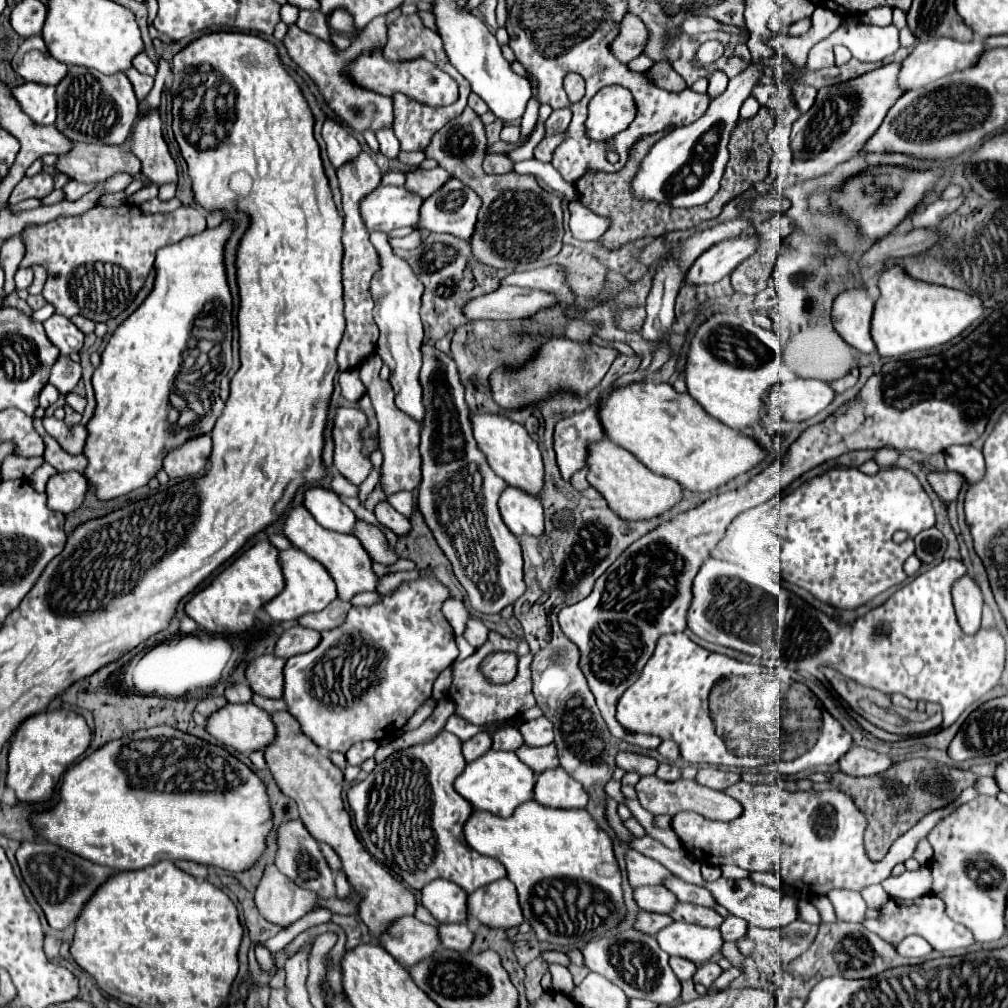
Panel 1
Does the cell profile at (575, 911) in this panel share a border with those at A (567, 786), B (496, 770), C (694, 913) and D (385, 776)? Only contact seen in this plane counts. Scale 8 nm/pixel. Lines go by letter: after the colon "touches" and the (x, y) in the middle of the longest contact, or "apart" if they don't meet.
A: touches (557, 807)
B: touches (498, 814)
C: apart
D: touches (477, 851)

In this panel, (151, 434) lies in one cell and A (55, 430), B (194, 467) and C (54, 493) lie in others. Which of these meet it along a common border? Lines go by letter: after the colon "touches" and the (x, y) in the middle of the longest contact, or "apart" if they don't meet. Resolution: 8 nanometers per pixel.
A: touches (85, 439)
B: touches (181, 445)
C: touches (85, 480)

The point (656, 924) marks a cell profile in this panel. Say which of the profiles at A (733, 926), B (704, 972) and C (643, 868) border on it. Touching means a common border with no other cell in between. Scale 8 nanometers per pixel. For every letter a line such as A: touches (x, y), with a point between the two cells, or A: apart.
A: apart
B: apart
C: apart

